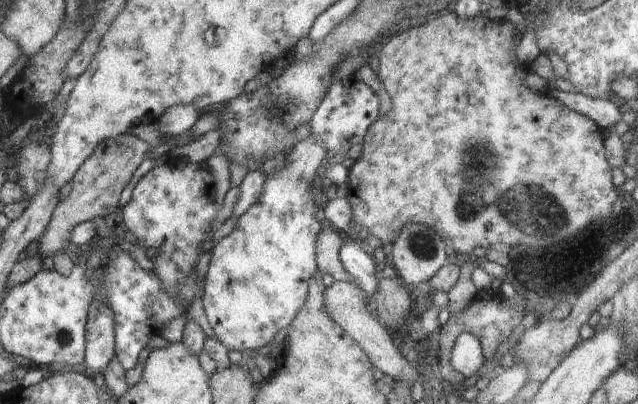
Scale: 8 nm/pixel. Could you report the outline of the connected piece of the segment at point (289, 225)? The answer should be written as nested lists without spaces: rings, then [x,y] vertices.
[[[311,136],[301,142],[296,141],[295,146],[285,157],[285,166],[274,174],[264,175],[264,184],[257,201],[243,215],[238,217],[238,223],[236,223],[234,231],[227,237],[222,238],[222,241],[213,248],[212,259],[208,263],[208,273],[206,273],[205,277],[206,286],[203,289],[204,295],[202,295],[202,300],[204,301],[204,312],[206,312],[206,317],[208,322],[210,322],[215,339],[219,340],[229,351],[235,350],[246,355],[254,352],[255,349],[266,346],[278,332],[290,326],[290,323],[296,318],[298,311],[304,306],[310,279],[318,271],[316,241],[323,226],[323,223],[318,222],[315,217],[320,205],[315,200],[313,189],[316,189],[315,184],[318,183],[318,168],[325,165],[328,158],[326,151]]]

